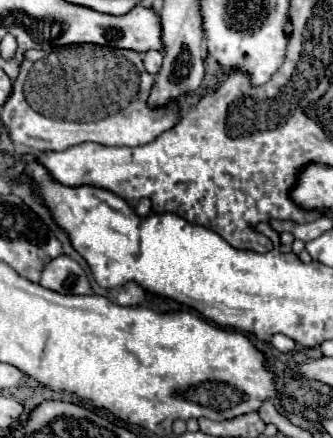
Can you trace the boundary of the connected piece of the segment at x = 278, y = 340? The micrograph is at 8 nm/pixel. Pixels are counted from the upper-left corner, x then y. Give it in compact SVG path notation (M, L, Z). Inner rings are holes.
M274 334L272 336L272 340L270 340L270 344L276 348L276 350L280 350L280 352L290 352L290 350L294 350L294 340L292 338L288 338L288 336L284 336L284 334Z

